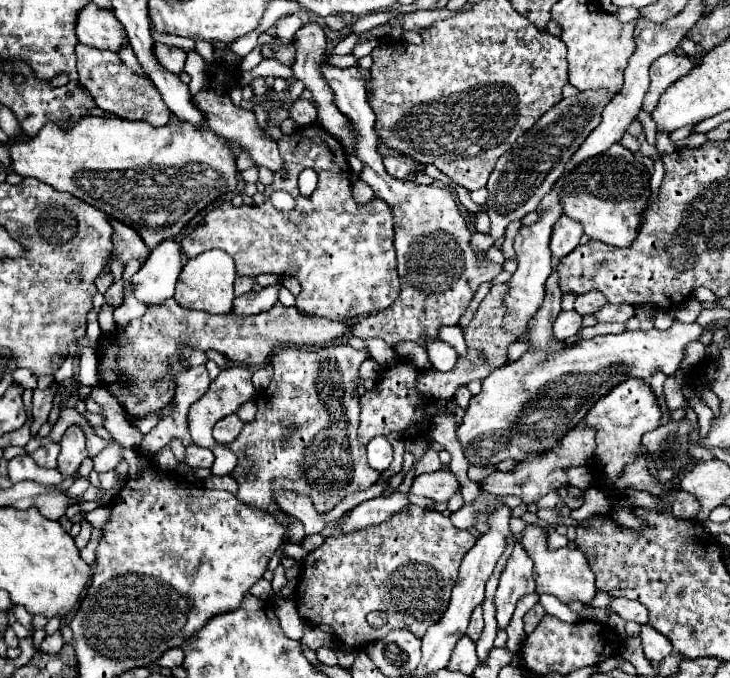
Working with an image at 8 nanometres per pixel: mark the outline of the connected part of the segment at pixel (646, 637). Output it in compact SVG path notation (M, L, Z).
M649 624L643 626L641 644L643 644L645 658L651 660L651 662L661 662L663 658L667 658L673 652L671 642L663 634L659 634L657 630L653 630Z

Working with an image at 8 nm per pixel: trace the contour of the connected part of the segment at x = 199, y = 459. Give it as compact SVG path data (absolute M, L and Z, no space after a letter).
M191 444L191 446L187 448L185 460L187 460L187 464L189 464L191 468L211 468L215 456L213 456L213 452L211 452L209 448L201 448L201 446Z

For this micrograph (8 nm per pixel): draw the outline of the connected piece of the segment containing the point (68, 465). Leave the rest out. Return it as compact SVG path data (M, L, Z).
M69 426L63 440L61 440L61 452L59 452L59 460L57 460L59 462L57 470L65 478L63 484L57 486L59 490L67 490L73 484L75 474L77 474L77 470L85 458L91 458L87 452L85 432L79 426Z

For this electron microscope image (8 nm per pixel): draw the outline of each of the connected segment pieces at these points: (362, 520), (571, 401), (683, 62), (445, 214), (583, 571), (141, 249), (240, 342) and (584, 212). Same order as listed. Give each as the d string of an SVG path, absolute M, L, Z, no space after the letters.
M393 492L391 496L379 496L373 500L365 500L353 510L349 510L341 520L339 520L339 534L351 534L357 530L363 530L373 524L381 524L387 518L391 518L397 510L409 506L407 494Z
M553 270L549 282L545 282L545 302L533 316L533 330L529 330L527 342L531 348L517 362L493 370L493 374L483 380L481 394L471 398L471 404L465 410L463 424L457 428L457 438L469 464L495 466L507 458L519 462L529 454L539 454L557 446L569 430L583 422L589 406L593 406L597 398L609 394L613 386L625 382L625 378L647 380L657 370L665 376L675 374L683 358L683 348L697 340L705 330L699 324L683 324L675 320L665 332L653 328L649 332L607 334L567 346L549 334L549 328L553 328L553 322L561 312L561 290L557 282L559 274Z
M665 54L661 58L657 58L653 64L651 64L651 86L645 94L645 100L643 100L643 110L647 114L653 112L653 108L657 106L661 94L673 84L677 82L679 78L683 78L685 74L689 74L691 70L695 68L695 64L689 60L689 58L681 58L681 56L675 56L675 54Z
M327 62L321 66L321 70L335 94L337 108L345 114L345 118L353 122L353 130L357 130L355 156L363 164L359 180L369 184L373 188L373 194L387 202L387 206L391 208L397 264L401 276L399 298L389 308L357 320L351 326L351 334L359 338L381 338L389 346L395 346L403 340L413 340L425 346L425 338L439 338L439 326L457 324L481 282L493 280L497 274L501 274L503 268L501 264L493 264L485 254L475 254L471 250L471 230L467 228L467 222L461 216L457 202L449 194L449 190L395 180L385 172L381 154L377 152L377 134L373 128L375 114L367 102L365 74L355 66L339 70L335 66L329 66Z
M527 524L523 534L521 534L521 544L529 558L533 560L533 578L537 584L537 594L553 594L561 602L569 604L573 600L579 600L583 604L589 604L593 596L597 594L595 590L595 576L581 554L581 550L573 548L561 548L561 550L549 550L547 548L547 530L539 524Z
M111 218L111 224L113 224L113 252L111 252L109 268L115 278L115 282L111 286L123 286L123 280L121 280L123 266L133 258L147 260L149 252L147 252L145 242L141 242L141 236L133 228L129 228L113 218Z
M173 298L161 302L161 306L147 306L143 318L135 318L125 326L127 344L121 344L117 336L111 334L99 340L97 376L101 386L105 386L117 402L133 418L145 418L147 414L159 414L173 400L175 376L189 366L183 364L181 346L193 350L215 350L235 364L249 368L263 366L269 356L281 346L323 346L335 338L341 338L349 328L345 322L331 322L319 316L303 316L297 308L287 308L277 302L271 310L257 316L237 318L235 314L213 316L201 310L181 308Z
M613 144L605 154L583 162L573 176L575 196L565 196L563 206L565 214L583 224L585 234L593 240L617 248L629 248L639 234L643 212L647 208L651 188L649 188L649 170L639 162L625 146Z

